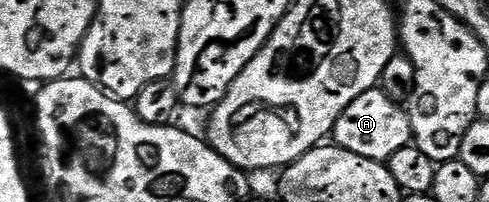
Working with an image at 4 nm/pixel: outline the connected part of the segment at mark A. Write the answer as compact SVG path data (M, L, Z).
M379 87L358 95L358 99L338 115L330 137L341 149L354 151L354 155L362 155L362 159L385 163L394 151L402 151L402 147L413 144L407 108L401 102L391 101Z

